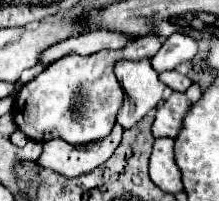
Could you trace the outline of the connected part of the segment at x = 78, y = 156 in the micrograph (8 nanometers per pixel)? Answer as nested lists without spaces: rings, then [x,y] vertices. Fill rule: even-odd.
[[[118,123],[106,139],[98,139],[86,145],[70,145],[62,139],[52,139],[44,143],[44,153],[40,155],[38,163],[64,177],[78,177],[106,163],[116,151],[120,139],[122,127]]]

